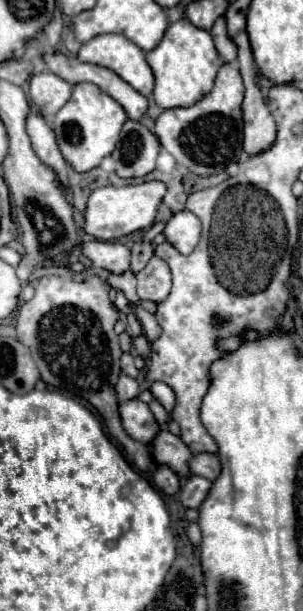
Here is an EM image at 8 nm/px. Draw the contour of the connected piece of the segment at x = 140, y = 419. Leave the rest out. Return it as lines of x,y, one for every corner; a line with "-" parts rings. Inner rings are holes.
139,399
119,403
119,415
127,435
139,443
149,443
155,437
155,431
159,429
153,413
149,411
149,405

